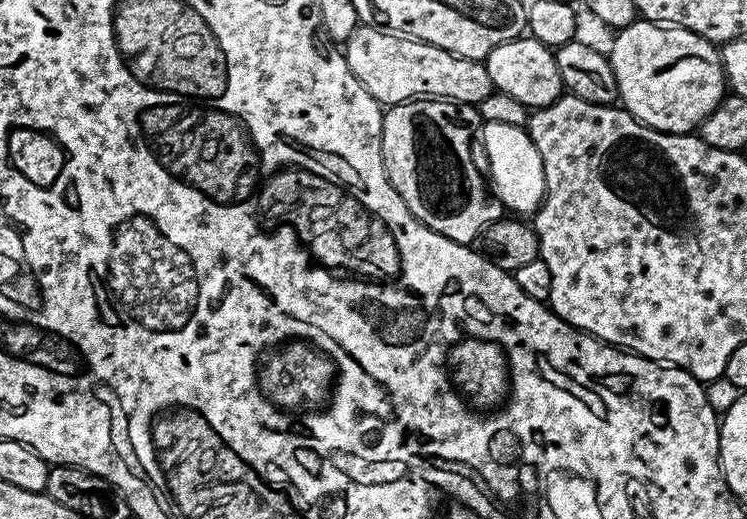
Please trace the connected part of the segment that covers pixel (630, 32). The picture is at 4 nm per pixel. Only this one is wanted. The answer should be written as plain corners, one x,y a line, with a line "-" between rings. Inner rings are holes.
638,18
630,26
615,33
616,41
607,58
616,79
619,103
635,120
659,132
692,134
705,118
715,110
726,95
724,66
720,63
720,48
711,40
702,38
685,28
673,28

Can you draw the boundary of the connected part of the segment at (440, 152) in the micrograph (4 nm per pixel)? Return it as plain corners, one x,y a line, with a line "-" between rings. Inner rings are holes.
421,98
391,105
382,126
384,169
402,202
430,230
466,245
479,241
482,229
502,216
500,201
490,198
485,177
480,177
472,157
476,128
470,122
479,116
471,105

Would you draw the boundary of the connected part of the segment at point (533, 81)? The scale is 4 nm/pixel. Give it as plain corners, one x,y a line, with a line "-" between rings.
521,38
502,42
502,46
488,55
486,63
493,89
522,102
529,110
550,106
565,91
553,49
537,40

